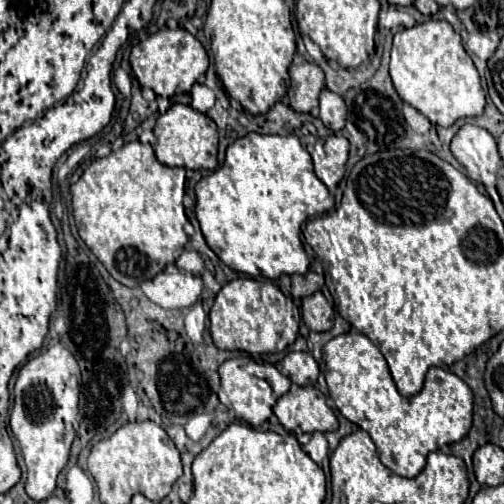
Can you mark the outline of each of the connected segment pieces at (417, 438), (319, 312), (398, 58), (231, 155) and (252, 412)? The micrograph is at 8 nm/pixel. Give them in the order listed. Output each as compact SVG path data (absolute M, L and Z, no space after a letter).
M361 332L331 338L323 346L323 360L328 396L335 400L337 410L369 432L381 462L399 476L415 478L425 468L429 452L459 442L471 428L473 394L469 386L449 370L429 368L421 394L405 398L397 392L383 354Z
M315 292L303 300L301 306L303 322L309 326L313 332L327 332L333 326L333 306L327 302L327 298L321 292Z
M429 20L397 32L389 72L401 100L425 114L435 126L453 126L459 118L481 116L484 112L486 93L479 72L463 48L461 36L447 20Z
M249 132L227 148L225 164L209 176L203 176L195 186L195 214L209 248L231 270L251 278L277 280L283 275L304 275L309 270L309 258L301 242L301 226L309 216L323 214L333 208L333 196L325 184L313 174L309 152L295 136L263 136Z
M251 356L243 358L233 358L227 360L219 366L219 376L221 376L220 389L217 393L220 403L235 412L237 418L245 420L253 428L261 426L271 414L275 402L289 390L291 382L285 378L273 364L255 360Z

